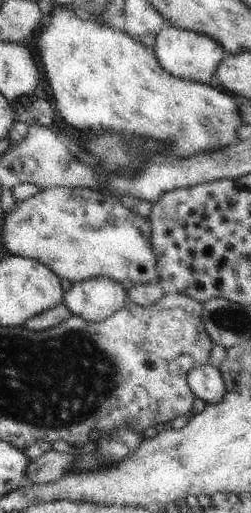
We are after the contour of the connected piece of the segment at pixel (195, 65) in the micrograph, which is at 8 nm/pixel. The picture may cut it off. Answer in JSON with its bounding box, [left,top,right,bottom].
[153,21,227,83]

